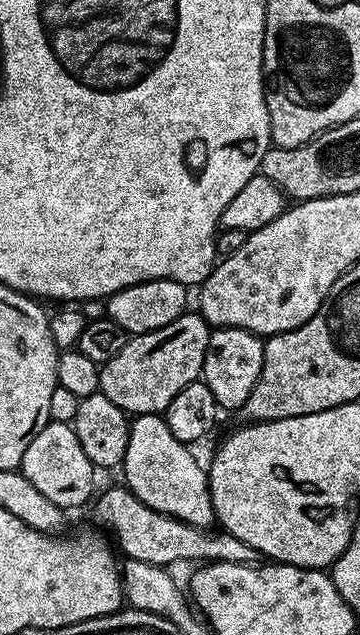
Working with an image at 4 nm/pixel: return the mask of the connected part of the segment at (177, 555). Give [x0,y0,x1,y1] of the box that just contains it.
[94,486,260,568]

